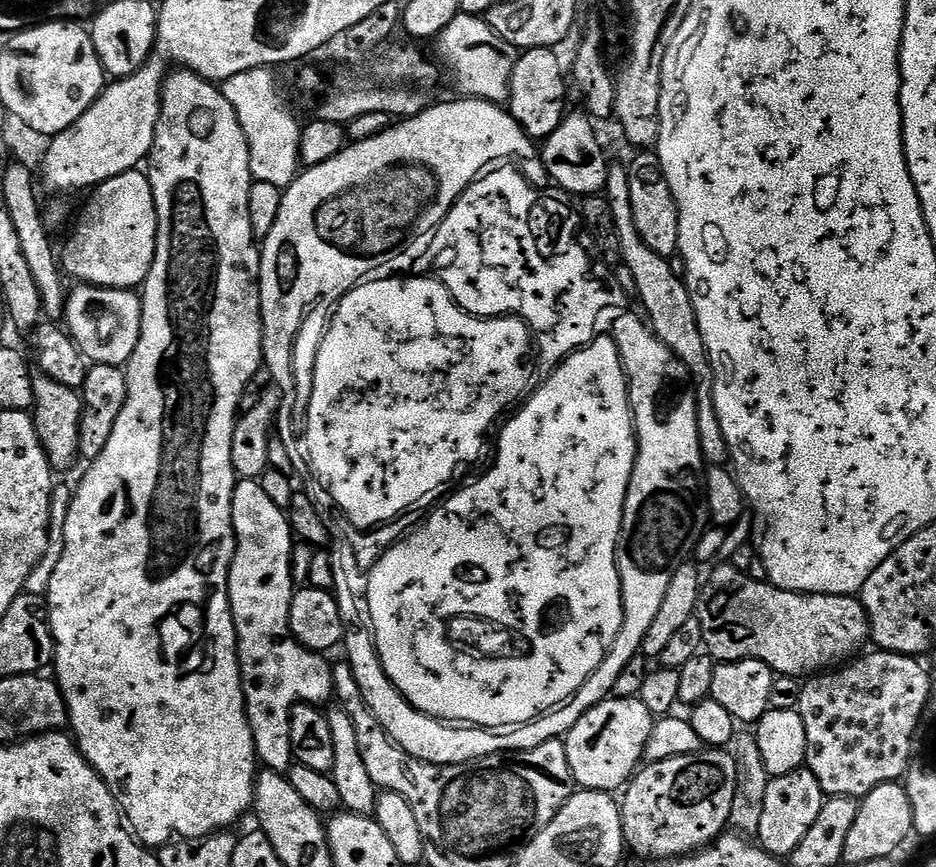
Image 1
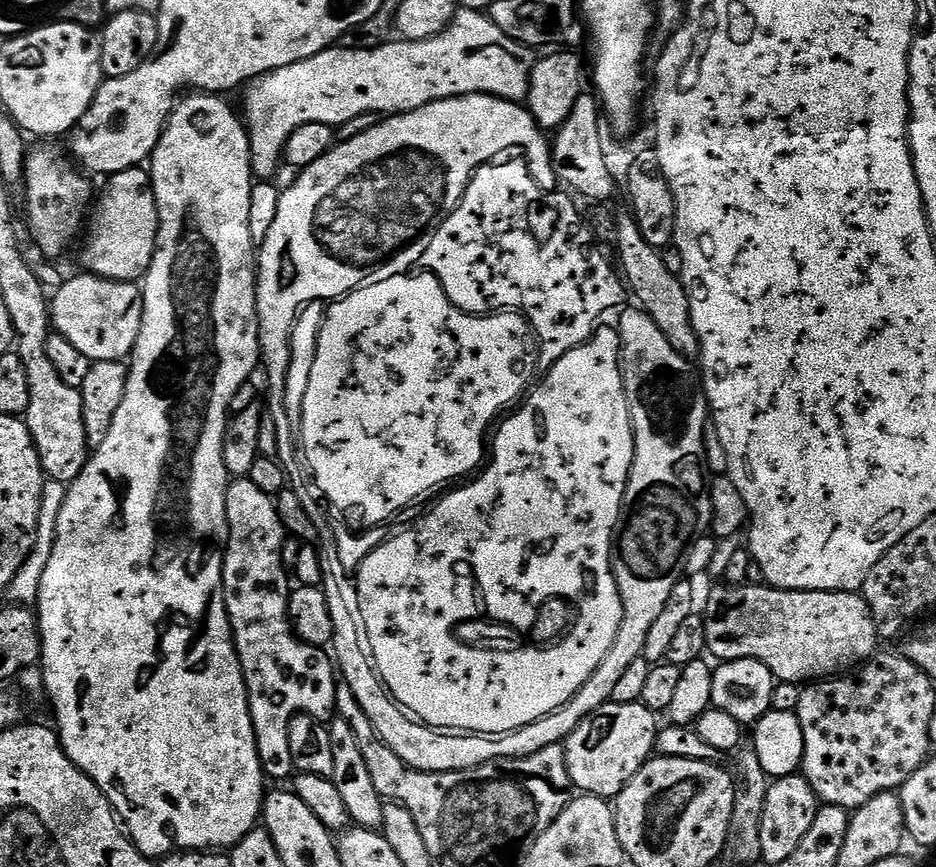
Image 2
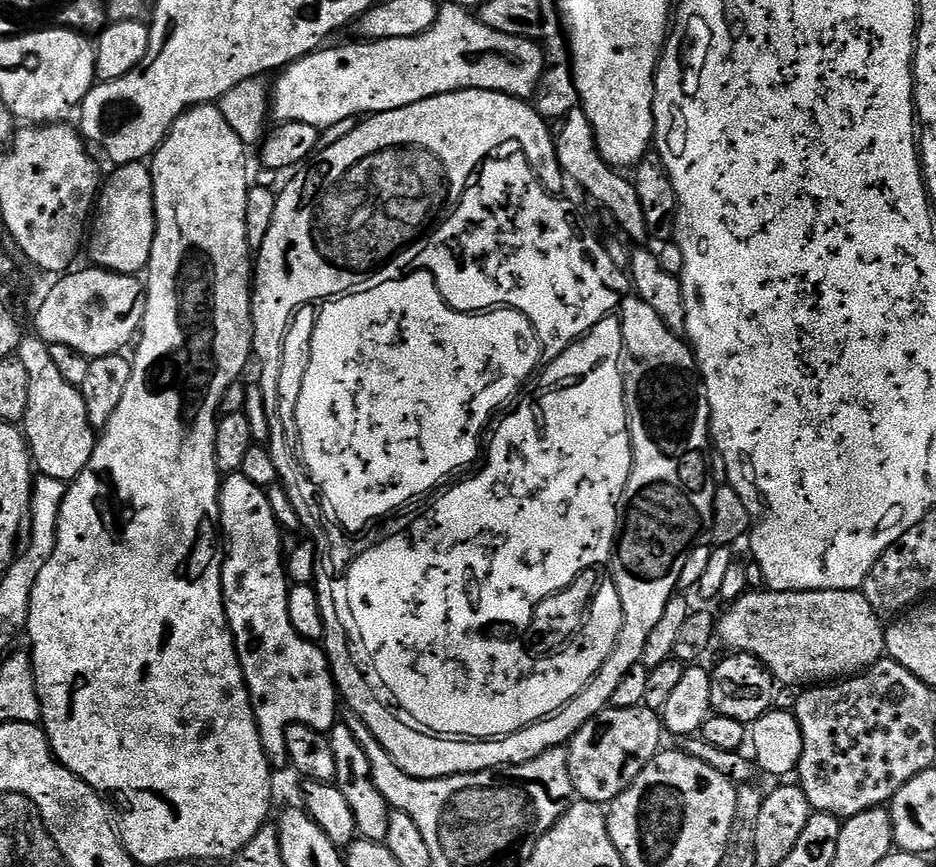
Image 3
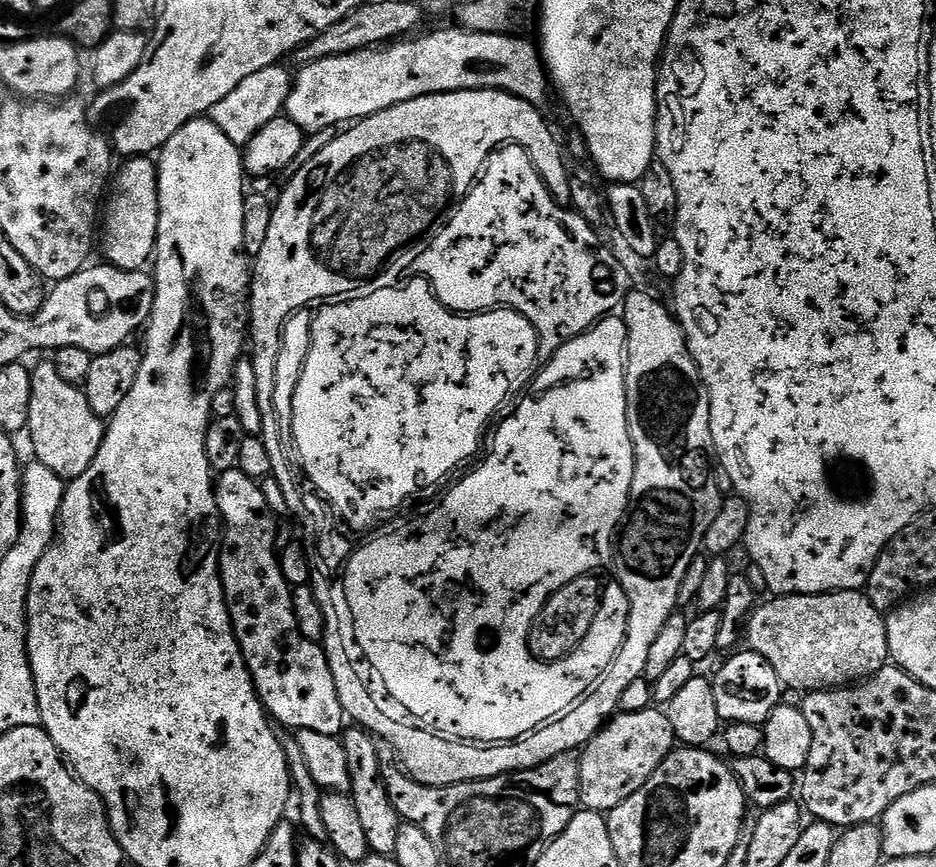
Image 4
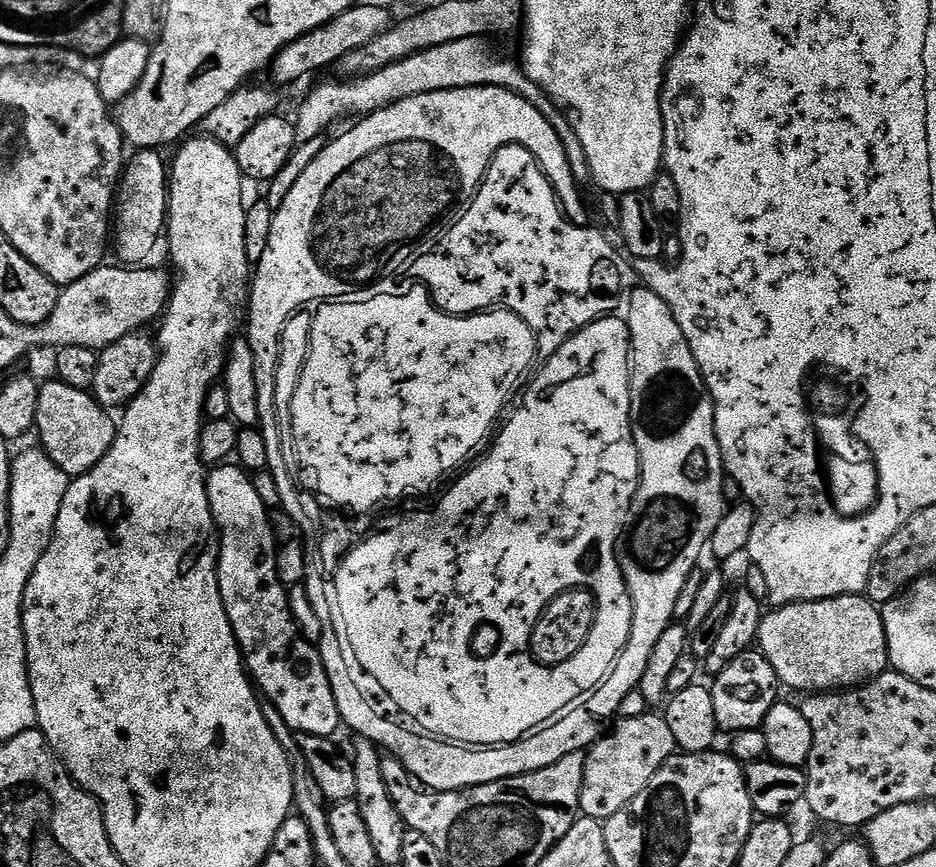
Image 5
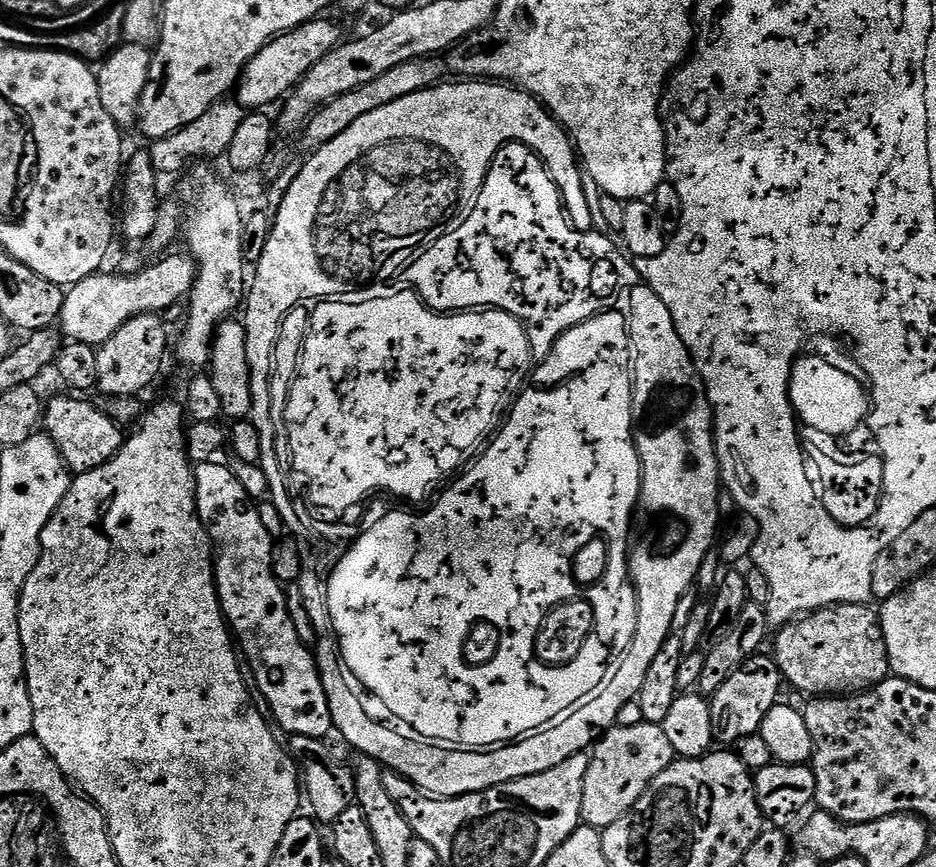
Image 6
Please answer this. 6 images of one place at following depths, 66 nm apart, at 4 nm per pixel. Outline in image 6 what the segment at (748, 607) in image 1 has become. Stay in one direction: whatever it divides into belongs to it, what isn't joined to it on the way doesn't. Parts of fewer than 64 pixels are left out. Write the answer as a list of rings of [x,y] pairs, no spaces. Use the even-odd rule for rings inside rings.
[[[832,604],[828,608],[818,609],[817,612],[801,615],[799,618],[790,621],[790,623],[783,625],[777,632],[780,633],[776,636],[774,659],[778,667],[780,667],[780,675],[787,683],[789,680],[792,683],[791,687],[801,694],[807,694],[812,698],[839,698],[845,694],[867,692],[868,689],[875,688],[877,684],[881,684],[883,680],[889,679],[888,651],[886,650],[886,638],[882,634],[882,626],[880,625],[880,613],[875,607],[872,609],[872,606],[868,604]]]

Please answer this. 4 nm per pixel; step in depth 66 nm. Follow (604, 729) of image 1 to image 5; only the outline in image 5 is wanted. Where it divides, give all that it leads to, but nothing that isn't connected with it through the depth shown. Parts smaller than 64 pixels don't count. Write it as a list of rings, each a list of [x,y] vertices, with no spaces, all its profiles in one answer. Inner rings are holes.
[[[645,714],[640,717],[621,719],[618,724],[620,725],[613,732],[611,729],[607,734],[601,736],[591,748],[587,749],[584,762],[580,810],[585,817],[601,822],[618,814],[618,810],[622,810],[630,801],[638,798],[638,794],[642,794],[642,790],[646,790],[650,778],[654,778],[654,774],[658,774],[660,767],[677,751],[674,734],[670,734],[670,726],[663,715]]]

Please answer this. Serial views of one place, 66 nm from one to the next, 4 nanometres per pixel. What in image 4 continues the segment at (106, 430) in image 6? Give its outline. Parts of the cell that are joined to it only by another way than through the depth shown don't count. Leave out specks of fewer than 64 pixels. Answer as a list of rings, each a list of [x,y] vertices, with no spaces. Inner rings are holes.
[[[44,360],[32,371],[30,422],[26,429],[37,463],[50,468],[65,482],[76,480],[89,469],[97,457],[106,431],[103,419],[90,407],[83,389],[63,381],[50,360]]]

